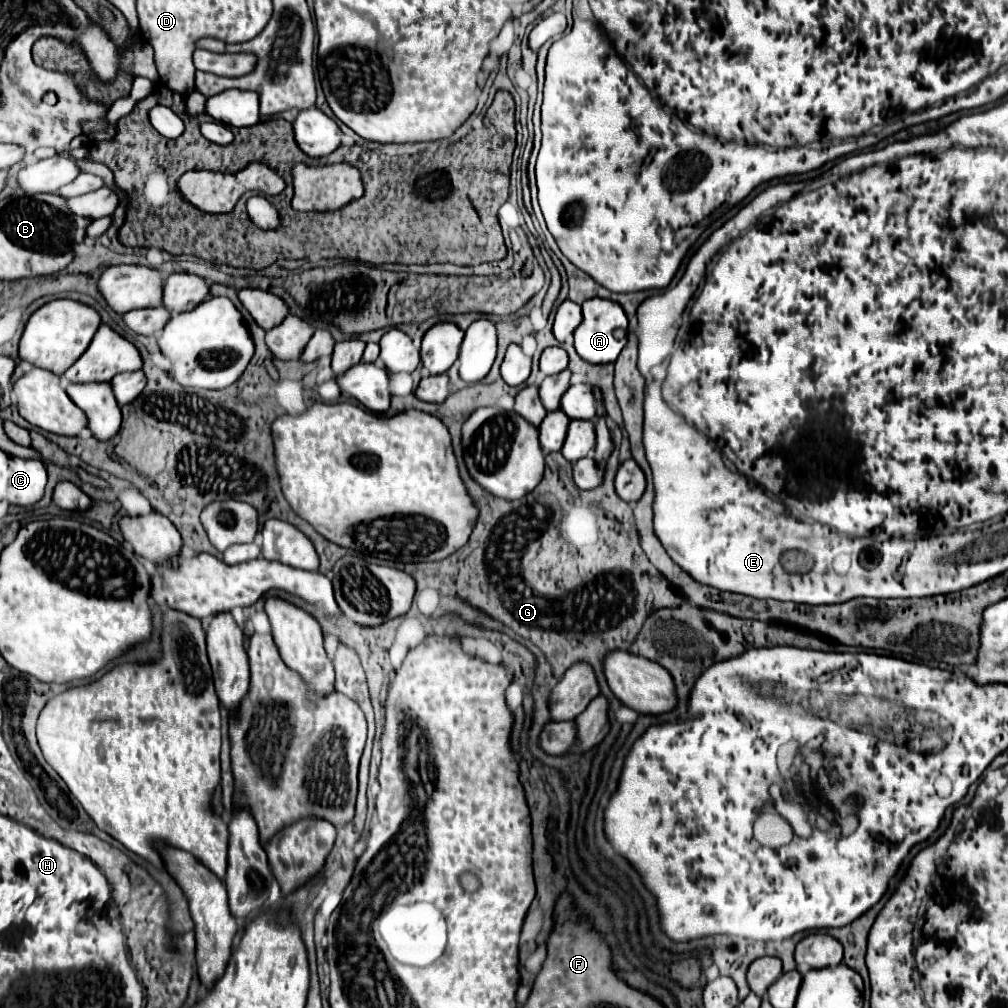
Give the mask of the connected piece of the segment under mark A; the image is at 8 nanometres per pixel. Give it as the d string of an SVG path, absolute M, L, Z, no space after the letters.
M591 298L583 302L583 322L575 330L575 350L577 354L591 364L611 364L617 360L621 350L627 344L627 316L623 308L613 300Z

